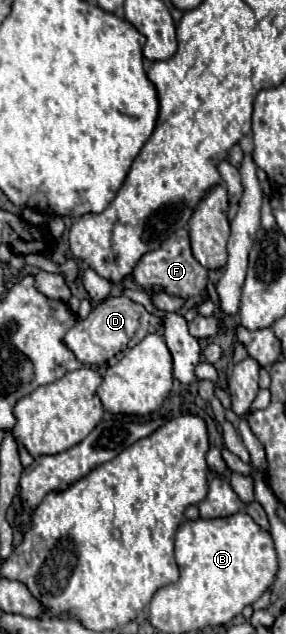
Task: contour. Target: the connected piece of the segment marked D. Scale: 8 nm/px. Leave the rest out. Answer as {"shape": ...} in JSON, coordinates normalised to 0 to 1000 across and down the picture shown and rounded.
{"shape":[[[371,468],[343,478],[301,503],[273,503],[266,513],[224,528],[224,544],[259,557],[259,563],[301,579],[357,576],[385,569],[406,557],[462,550],[483,538],[497,538],[517,525],[545,525],[566,519],[566,506],[524,497],[497,481],[455,475],[448,468]]]}

